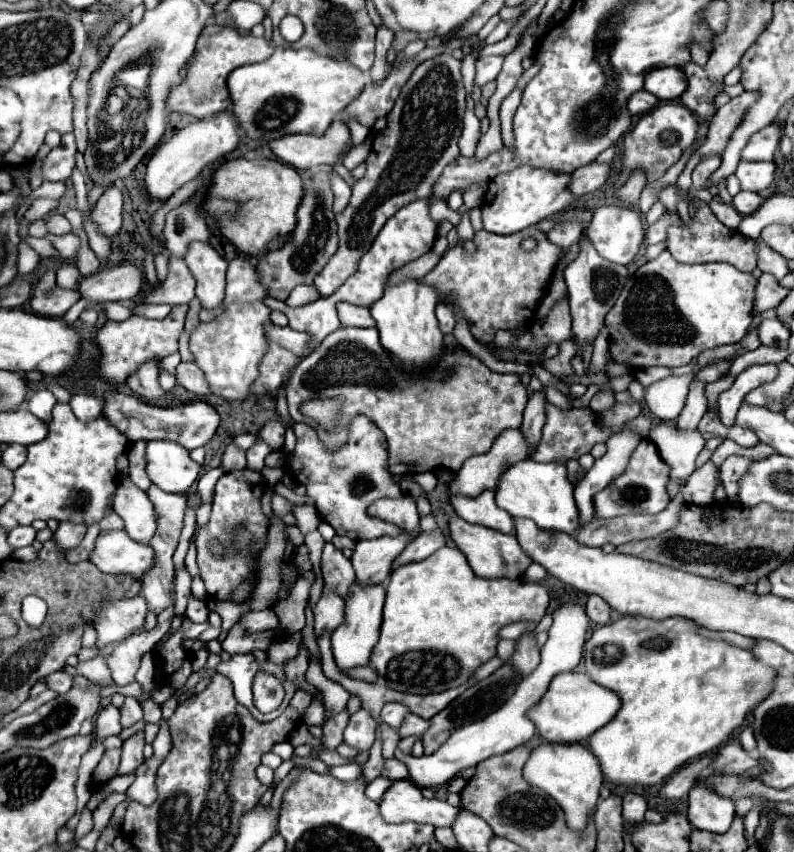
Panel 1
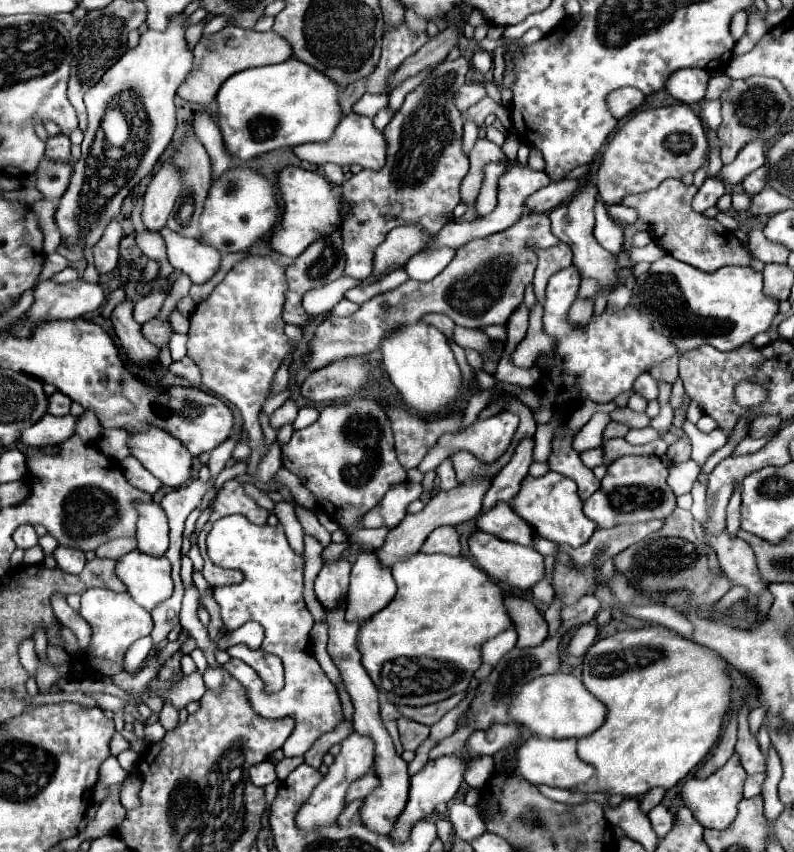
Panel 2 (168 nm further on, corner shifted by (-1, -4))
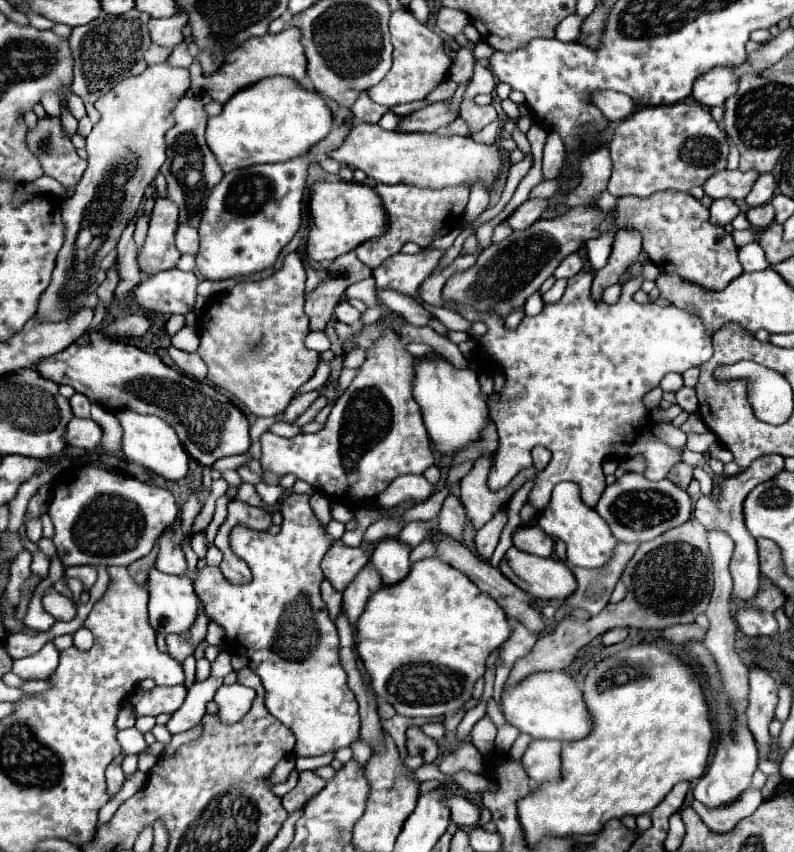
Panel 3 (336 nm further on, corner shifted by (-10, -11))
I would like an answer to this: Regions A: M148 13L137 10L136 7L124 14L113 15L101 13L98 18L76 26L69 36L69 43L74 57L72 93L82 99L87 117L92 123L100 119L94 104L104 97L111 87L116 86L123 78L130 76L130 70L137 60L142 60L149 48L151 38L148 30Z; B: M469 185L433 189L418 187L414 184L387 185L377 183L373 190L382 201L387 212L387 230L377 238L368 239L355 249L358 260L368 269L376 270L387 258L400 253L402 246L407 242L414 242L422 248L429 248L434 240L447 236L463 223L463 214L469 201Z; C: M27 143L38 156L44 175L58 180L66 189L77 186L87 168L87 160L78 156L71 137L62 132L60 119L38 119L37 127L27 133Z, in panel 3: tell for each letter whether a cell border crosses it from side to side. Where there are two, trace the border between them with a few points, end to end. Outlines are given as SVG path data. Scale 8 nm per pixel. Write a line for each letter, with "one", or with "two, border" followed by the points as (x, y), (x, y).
A: one
B: one
C: one

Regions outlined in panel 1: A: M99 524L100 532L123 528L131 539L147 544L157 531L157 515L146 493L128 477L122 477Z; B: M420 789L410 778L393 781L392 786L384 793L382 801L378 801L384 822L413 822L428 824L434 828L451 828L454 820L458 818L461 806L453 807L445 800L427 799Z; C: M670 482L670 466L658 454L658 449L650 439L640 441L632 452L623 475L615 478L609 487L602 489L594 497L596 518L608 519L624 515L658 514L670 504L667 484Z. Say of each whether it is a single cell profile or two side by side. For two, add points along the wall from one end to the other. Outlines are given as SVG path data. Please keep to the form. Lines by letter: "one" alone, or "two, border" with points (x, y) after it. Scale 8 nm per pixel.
A: two, border (113, 496), (112, 508), (122, 520), (123, 528)
B: one
C: one

